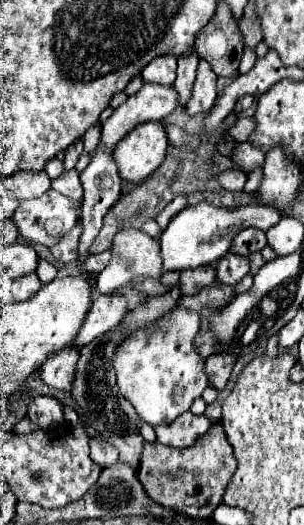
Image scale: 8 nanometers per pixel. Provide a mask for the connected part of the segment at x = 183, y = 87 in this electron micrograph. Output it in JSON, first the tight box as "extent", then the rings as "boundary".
{"extent":[175,53,197,107],"boundary":[[[191,53],[189,57],[179,57],[179,67],[177,67],[177,79],[175,79],[175,91],[179,95],[179,105],[183,107],[187,99],[191,99],[191,87],[195,81],[195,69],[197,69],[197,53]]]}

